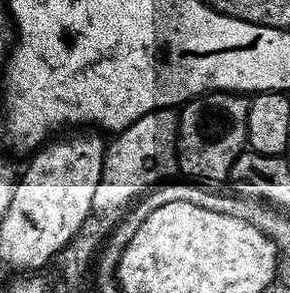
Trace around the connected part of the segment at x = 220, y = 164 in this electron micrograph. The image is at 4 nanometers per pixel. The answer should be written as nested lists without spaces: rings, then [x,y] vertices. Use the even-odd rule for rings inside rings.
[[[229,90],[200,94],[181,107],[182,114],[180,110],[176,118],[176,162],[179,167],[182,165],[186,173],[183,175],[194,180],[211,178],[214,182],[229,179],[236,156],[247,149],[249,107],[249,101],[241,93]]]

